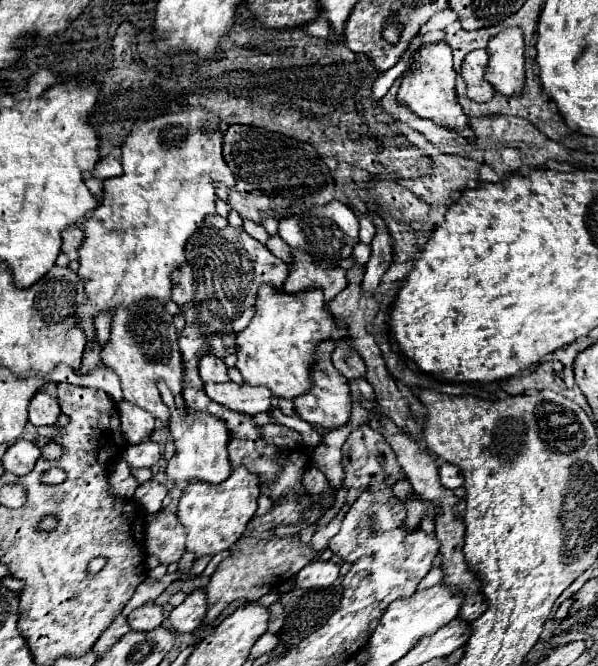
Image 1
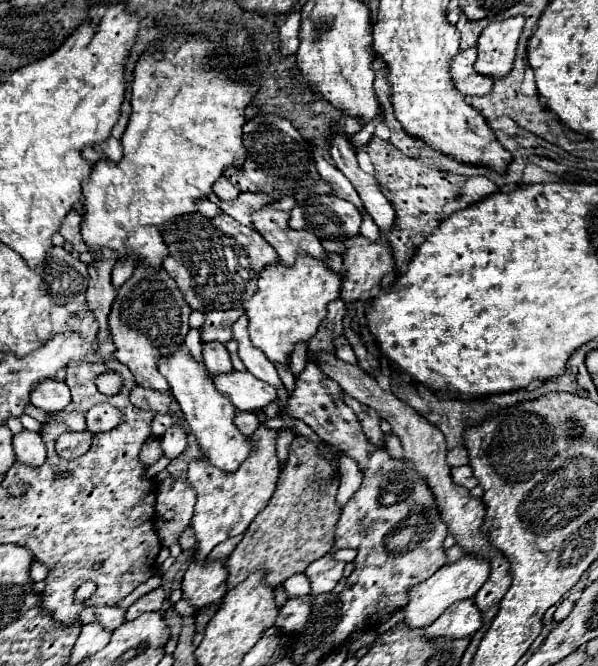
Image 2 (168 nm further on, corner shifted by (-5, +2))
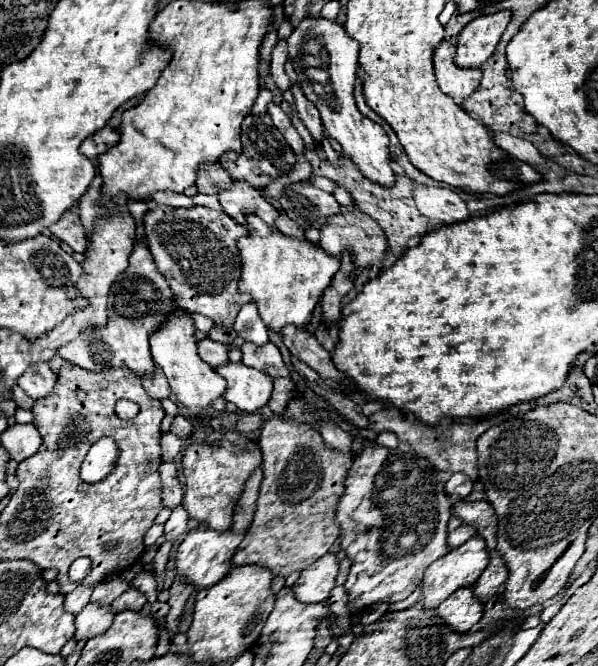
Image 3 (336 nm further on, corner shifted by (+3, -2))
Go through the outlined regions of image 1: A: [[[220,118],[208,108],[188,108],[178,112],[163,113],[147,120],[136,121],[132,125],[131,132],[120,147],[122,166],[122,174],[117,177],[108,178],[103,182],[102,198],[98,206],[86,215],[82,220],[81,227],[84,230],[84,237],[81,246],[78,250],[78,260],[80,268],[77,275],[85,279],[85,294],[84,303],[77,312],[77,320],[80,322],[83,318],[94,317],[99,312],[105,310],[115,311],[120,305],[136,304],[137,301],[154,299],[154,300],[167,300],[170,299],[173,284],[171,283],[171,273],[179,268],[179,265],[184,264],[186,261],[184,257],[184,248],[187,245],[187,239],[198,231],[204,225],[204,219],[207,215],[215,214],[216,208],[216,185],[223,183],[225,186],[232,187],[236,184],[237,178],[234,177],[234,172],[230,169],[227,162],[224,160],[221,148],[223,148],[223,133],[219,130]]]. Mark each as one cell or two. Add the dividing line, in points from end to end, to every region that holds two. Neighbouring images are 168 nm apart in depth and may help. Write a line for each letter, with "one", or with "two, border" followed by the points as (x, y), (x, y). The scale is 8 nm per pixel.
A: one

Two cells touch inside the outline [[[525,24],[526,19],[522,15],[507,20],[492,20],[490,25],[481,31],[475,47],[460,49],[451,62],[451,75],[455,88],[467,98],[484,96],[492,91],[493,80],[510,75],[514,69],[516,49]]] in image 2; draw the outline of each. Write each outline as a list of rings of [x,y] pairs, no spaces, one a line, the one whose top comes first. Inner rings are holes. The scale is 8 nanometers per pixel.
[[[516,15],[501,20],[492,20],[477,38],[477,59],[474,63],[477,73],[493,80],[505,78],[514,69],[516,49],[526,19]]]
[[[473,47],[460,49],[451,62],[453,85],[467,98],[484,96],[493,88],[493,78],[476,72],[476,59],[477,48]]]

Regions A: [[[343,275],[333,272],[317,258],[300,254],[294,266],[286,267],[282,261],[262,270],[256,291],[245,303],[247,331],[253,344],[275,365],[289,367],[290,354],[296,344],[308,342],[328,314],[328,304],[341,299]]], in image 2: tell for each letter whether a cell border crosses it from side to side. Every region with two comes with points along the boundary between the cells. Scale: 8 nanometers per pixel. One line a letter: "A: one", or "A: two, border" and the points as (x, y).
A: one

